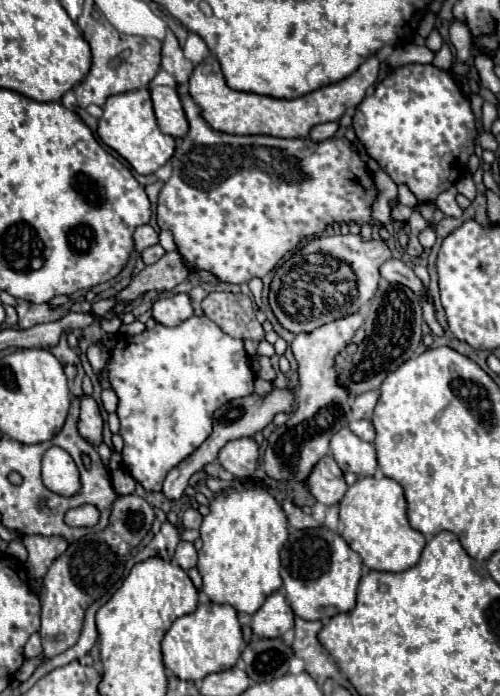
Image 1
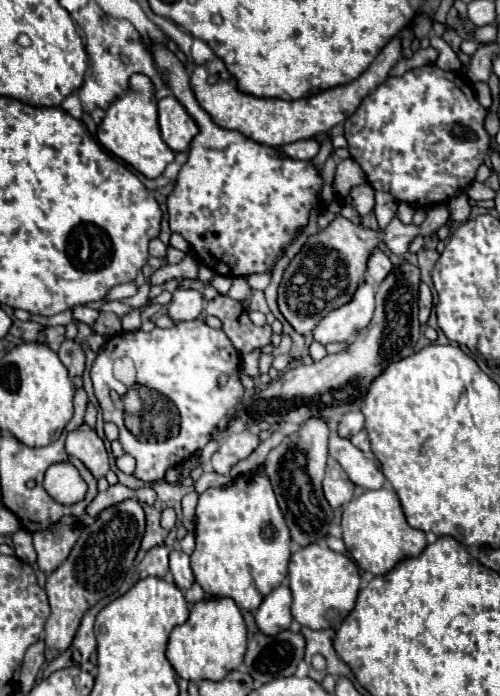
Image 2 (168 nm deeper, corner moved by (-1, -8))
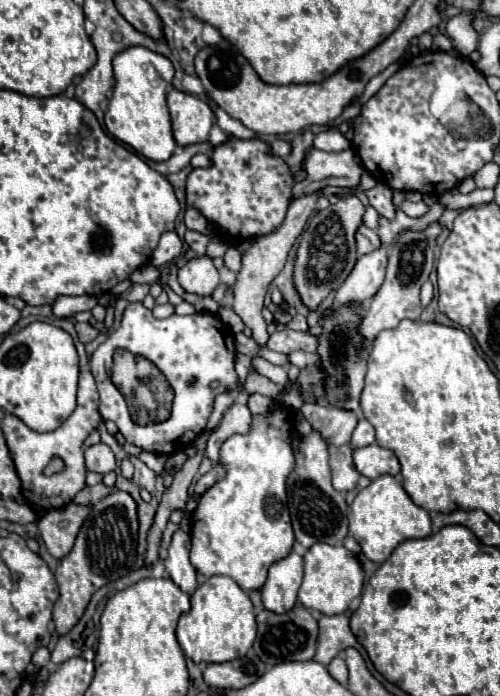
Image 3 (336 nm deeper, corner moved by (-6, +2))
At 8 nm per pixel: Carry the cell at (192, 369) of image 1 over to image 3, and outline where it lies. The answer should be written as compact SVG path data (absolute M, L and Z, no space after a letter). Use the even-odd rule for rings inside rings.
M132 302L124 310L120 326L112 334L108 334L106 342L102 342L90 358L90 370L96 378L100 392L100 414L104 420L116 422L118 430L130 444L142 448L144 452L170 456L182 448L188 448L204 432L208 418L214 410L214 398L220 392L228 392L240 386L240 378L234 372L234 358L236 350L232 332L226 326L222 326L222 322L214 314L200 314L200 312L190 316L172 314L170 318L156 320L152 312L142 306L142 302ZM118 348L130 350L132 354L142 354L144 358L154 362L158 370L162 370L162 374L166 374L168 382L174 388L172 414L166 422L158 422L152 426L138 426L130 420L125 398L118 394L116 386L110 382L110 358ZM214 380L220 382L218 388L210 386Z

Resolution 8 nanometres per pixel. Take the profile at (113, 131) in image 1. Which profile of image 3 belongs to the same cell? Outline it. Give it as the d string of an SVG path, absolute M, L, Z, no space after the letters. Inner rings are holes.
M142 46L126 48L114 58L114 78L114 92L104 114L104 124L108 132L120 142L132 146L138 154L142 154L148 160L168 160L176 148L166 108L166 90L174 78L172 62Z

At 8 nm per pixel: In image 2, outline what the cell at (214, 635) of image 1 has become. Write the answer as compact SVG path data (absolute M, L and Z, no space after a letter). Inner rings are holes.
M205 598L191 608L185 624L177 626L167 644L167 660L177 676L185 680L223 680L227 672L243 664L247 652L247 628L239 606L233 598Z

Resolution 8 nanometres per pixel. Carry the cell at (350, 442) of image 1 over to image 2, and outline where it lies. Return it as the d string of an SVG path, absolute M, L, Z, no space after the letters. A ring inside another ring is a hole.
M337 434L329 436L329 454L341 464L349 480L365 490L383 488L385 476L379 460L369 452L361 452L351 444L351 440L341 440Z

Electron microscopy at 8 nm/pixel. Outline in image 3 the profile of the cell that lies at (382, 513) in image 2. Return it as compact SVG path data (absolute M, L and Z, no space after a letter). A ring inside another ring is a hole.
M390 474L372 480L370 486L358 492L358 496L350 506L348 522L350 522L348 532L352 532L364 556L376 564L382 564L384 560L388 560L388 556L400 542L410 538L428 538L432 534L432 522L428 512L416 506L406 494L406 490L402 488L402 484Z

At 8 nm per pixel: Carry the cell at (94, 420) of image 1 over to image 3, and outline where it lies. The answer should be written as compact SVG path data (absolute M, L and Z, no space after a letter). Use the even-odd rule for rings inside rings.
M98 442L94 446L88 446L84 450L84 458L86 458L86 468L90 472L112 472L116 470L116 462L114 462L114 454L110 450L110 446L106 446L104 442Z

